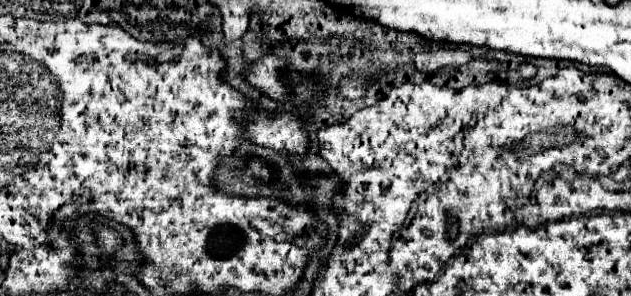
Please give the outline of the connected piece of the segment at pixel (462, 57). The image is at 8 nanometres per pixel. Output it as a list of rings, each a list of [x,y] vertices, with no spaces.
[[[441,49],[435,53],[419,53],[413,57],[413,63],[421,73],[435,73],[447,65],[467,65],[469,61],[473,61],[473,55],[461,49]]]

